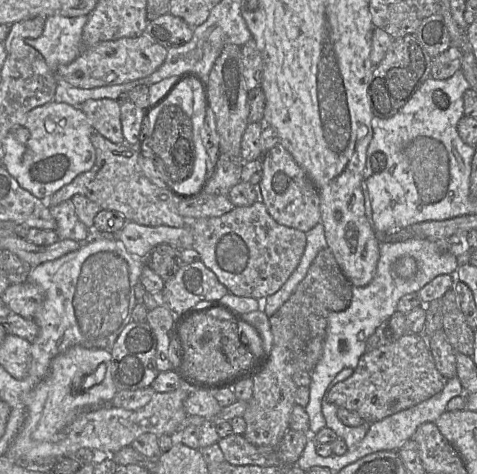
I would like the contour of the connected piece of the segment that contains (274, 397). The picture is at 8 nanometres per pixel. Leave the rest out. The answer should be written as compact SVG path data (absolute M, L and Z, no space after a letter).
M327 247L321 250L312 261L304 279L298 284L290 298L272 315L270 319L273 346L270 354L262 358L260 368L253 376L253 393L243 414L246 429L243 434L247 441L258 447L274 448L280 444L290 428L291 412L296 405L297 385L293 376L299 371L311 372L319 362L327 333L328 316L332 312L346 310L352 300L352 284L343 274L333 253Z

